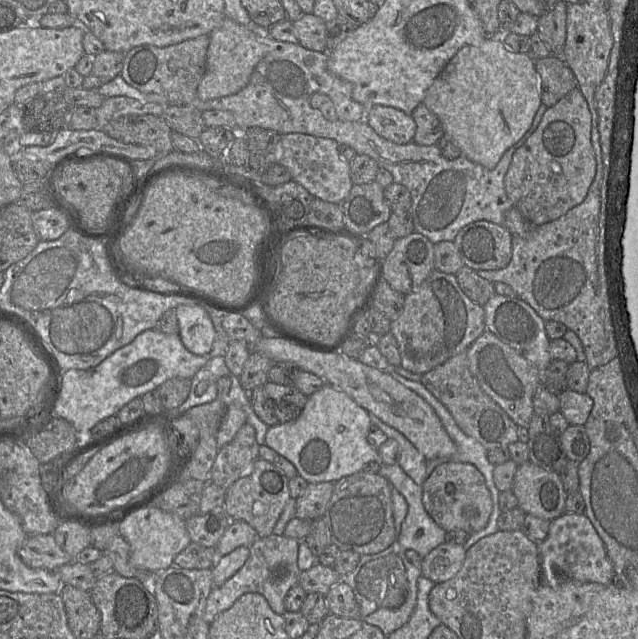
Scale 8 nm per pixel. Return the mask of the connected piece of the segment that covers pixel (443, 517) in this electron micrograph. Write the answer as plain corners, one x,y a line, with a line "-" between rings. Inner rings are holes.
444,462
436,466
422,484
425,511
445,531
464,530
473,534
488,523
493,503
482,473
470,463

